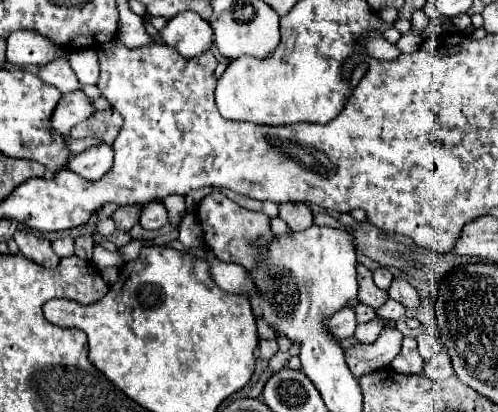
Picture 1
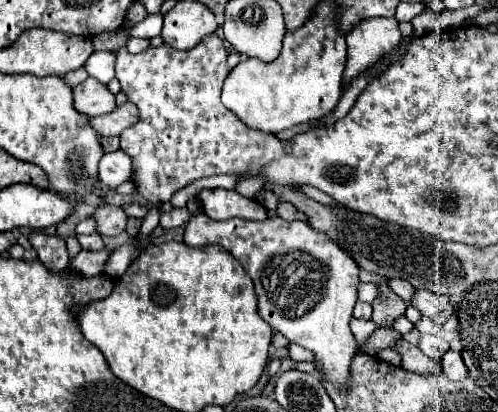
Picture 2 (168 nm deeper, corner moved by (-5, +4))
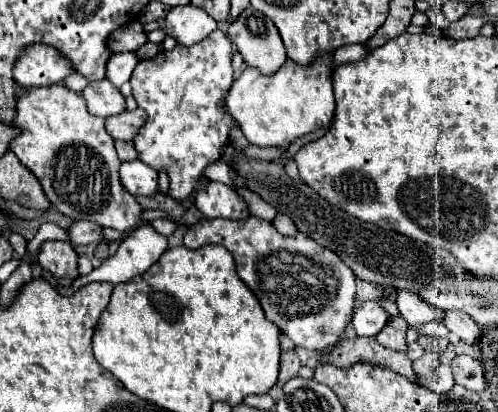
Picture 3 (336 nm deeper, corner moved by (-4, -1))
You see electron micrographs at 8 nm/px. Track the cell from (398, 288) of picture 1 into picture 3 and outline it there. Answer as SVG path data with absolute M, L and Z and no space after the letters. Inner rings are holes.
M446 310L444 324L450 332L458 334L468 344L476 344L482 334L482 328L468 314L464 314L460 310Z

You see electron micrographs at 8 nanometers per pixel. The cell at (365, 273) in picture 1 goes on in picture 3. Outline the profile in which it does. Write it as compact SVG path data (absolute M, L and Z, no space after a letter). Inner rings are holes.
M392 316L388 324L378 332L376 340L392 350L406 350L406 340L404 340L406 330L408 330L408 322L402 316Z

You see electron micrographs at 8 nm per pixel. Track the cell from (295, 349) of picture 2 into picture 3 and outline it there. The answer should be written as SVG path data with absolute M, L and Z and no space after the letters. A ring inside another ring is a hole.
M344 336L334 348L320 356L320 364L332 366L350 366L352 362L368 362L372 366L384 366L398 374L404 374L408 380L416 382L412 372L412 360L406 352L396 352L380 346L376 338L368 336Z

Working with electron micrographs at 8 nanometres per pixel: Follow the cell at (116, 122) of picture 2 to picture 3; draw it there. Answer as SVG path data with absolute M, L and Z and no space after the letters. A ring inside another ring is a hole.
M136 108L132 112L126 110L122 114L106 118L106 132L114 140L132 140L144 122L146 122L146 114L142 108Z

